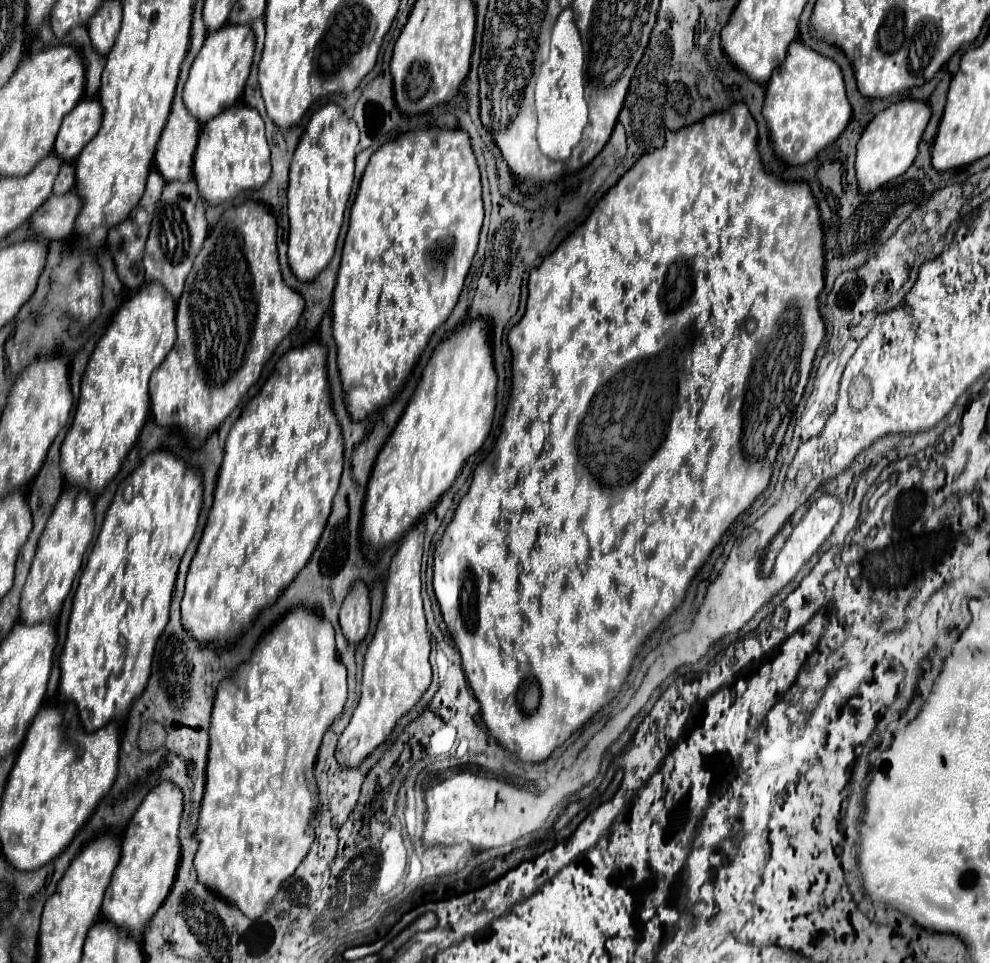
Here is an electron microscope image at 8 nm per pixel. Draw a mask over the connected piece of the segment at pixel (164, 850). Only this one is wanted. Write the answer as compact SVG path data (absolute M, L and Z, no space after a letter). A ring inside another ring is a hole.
M162 781L156 785L142 805L136 809L134 817L128 823L128 829L122 839L122 857L112 875L110 887L106 889L106 897L102 903L102 917L114 923L116 927L126 927L134 937L140 937L158 911L162 901L166 899L180 861L180 817L184 809L182 791L170 783Z

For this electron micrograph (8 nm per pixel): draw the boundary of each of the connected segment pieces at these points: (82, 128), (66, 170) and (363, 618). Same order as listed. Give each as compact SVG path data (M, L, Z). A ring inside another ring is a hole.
M92 97L80 99L76 109L64 117L54 151L64 161L76 161L80 151L100 131L100 103Z
M64 163L62 173L58 175L56 183L54 183L54 195L64 195L68 191L74 189L74 181L76 181L76 173L74 173L74 167L70 163Z
M356 581L344 599L340 609L340 627L352 647L366 637L370 627L370 595L364 581Z

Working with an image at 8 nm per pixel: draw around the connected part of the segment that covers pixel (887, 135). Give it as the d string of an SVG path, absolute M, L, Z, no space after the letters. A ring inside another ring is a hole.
M904 99L888 109L880 111L864 129L860 141L858 141L858 153L856 153L856 177L858 177L858 191L870 191L880 185L884 185L890 179L900 177L908 171L908 167L914 163L918 155L918 143L922 139L922 133L932 117L932 109L926 101L916 99Z

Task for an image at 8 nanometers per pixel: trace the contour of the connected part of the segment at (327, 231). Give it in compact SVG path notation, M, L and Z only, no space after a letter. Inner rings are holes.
M328 103L312 115L294 151L288 187L288 261L292 273L300 281L312 281L334 255L344 209L352 189L356 147L358 127L354 119L350 119L336 103Z

